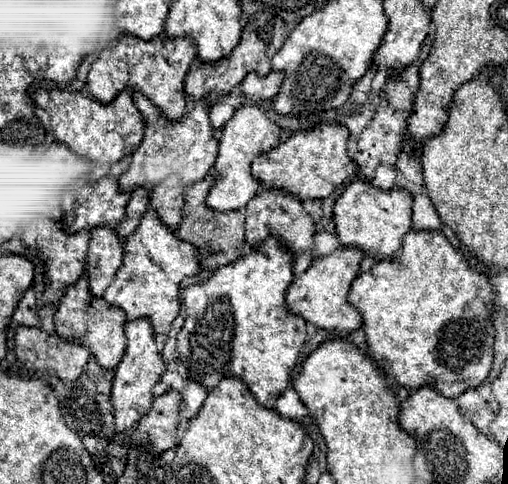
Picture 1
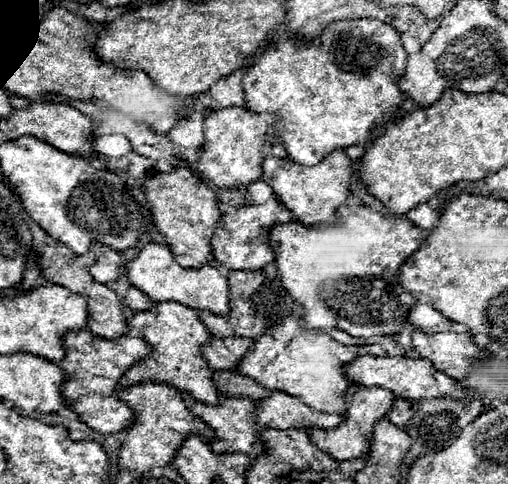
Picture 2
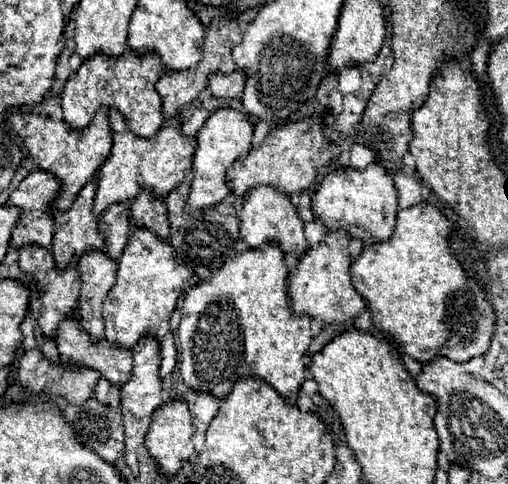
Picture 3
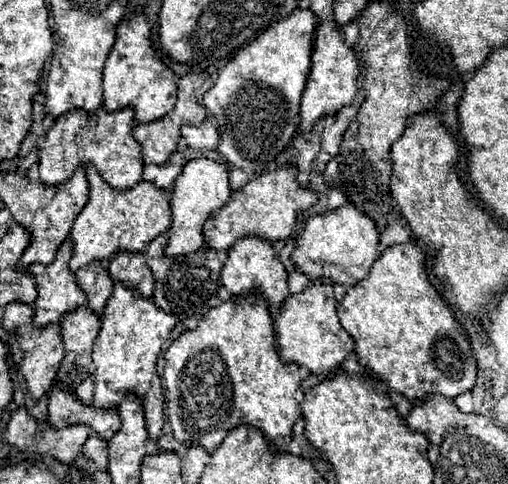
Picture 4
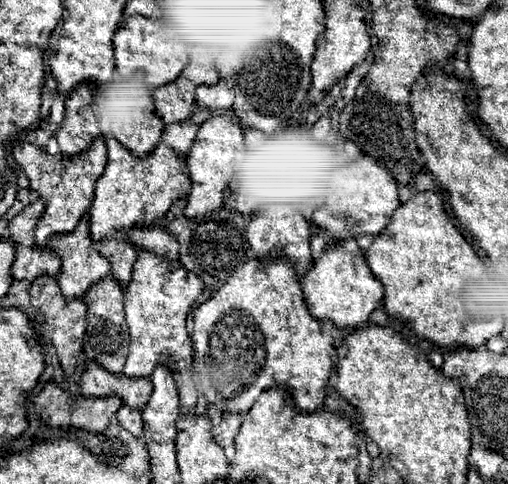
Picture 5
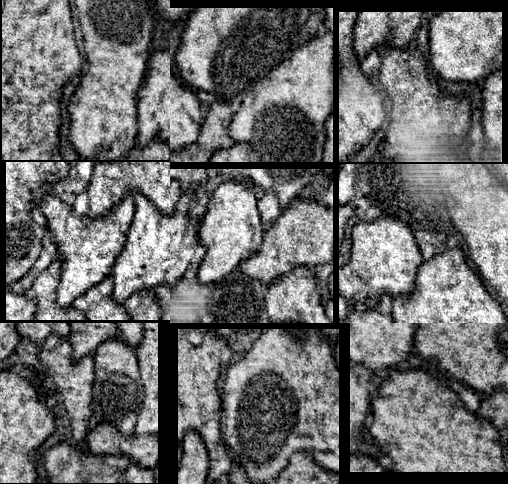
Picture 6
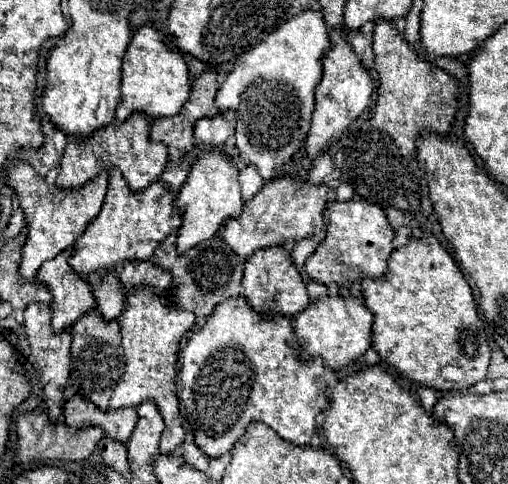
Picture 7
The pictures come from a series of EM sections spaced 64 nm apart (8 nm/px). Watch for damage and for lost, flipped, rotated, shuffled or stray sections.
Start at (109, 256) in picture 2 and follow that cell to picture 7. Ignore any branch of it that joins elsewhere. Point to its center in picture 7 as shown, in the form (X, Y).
(214, 131)

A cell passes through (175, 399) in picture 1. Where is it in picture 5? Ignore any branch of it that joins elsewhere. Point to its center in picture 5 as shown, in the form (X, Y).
(202, 462)

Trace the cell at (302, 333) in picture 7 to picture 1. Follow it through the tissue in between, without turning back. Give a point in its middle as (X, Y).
(319, 296)

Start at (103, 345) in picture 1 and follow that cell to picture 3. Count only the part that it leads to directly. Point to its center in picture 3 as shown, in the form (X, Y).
(76, 349)

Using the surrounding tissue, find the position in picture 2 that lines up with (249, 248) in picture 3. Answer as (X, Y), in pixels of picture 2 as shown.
(278, 261)

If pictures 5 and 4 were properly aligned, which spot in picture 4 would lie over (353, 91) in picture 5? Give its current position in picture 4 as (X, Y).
(337, 144)

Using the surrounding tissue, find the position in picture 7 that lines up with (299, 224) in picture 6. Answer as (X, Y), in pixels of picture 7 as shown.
(282, 189)

